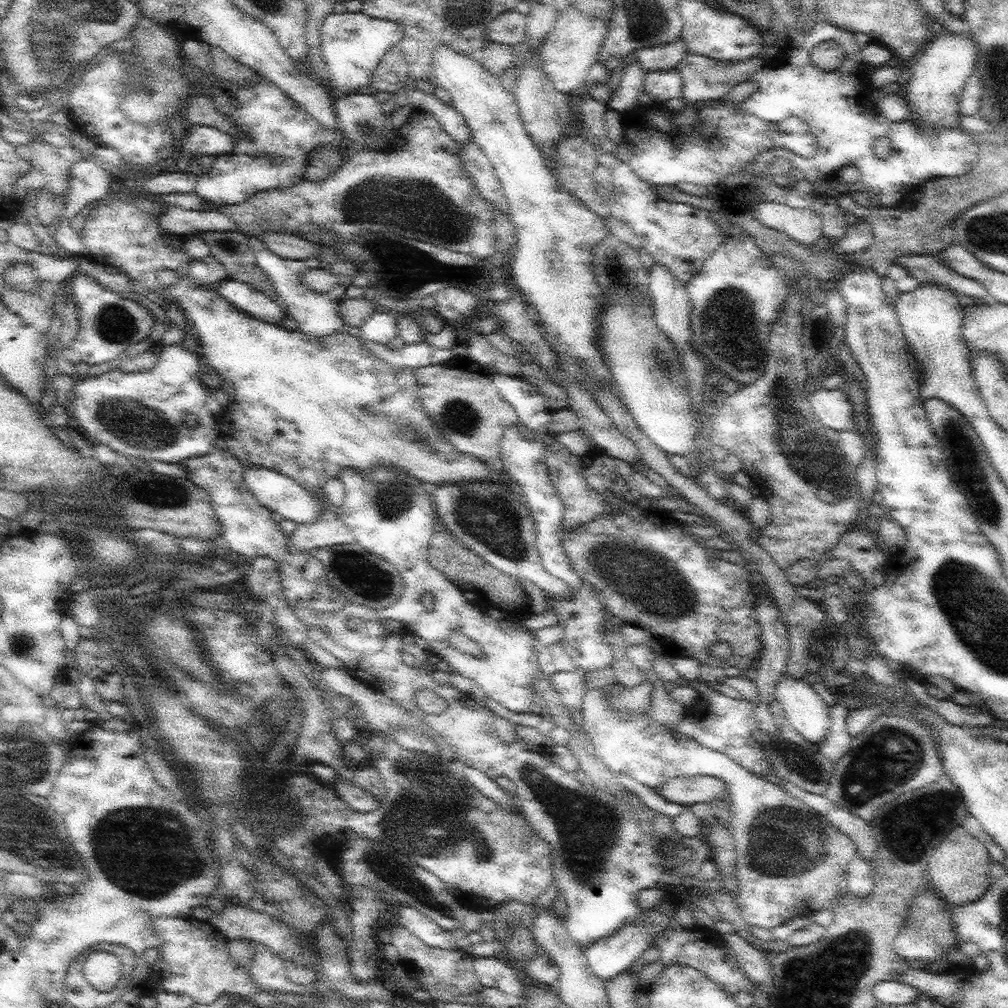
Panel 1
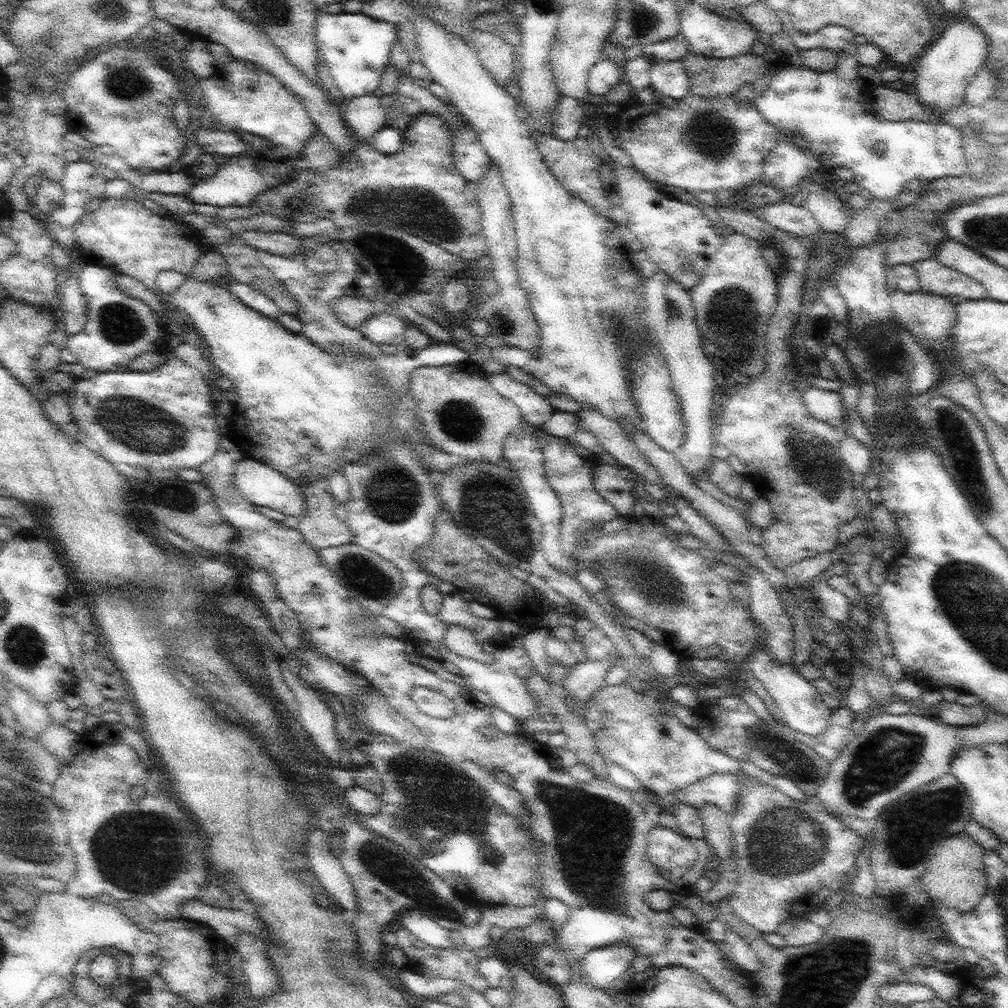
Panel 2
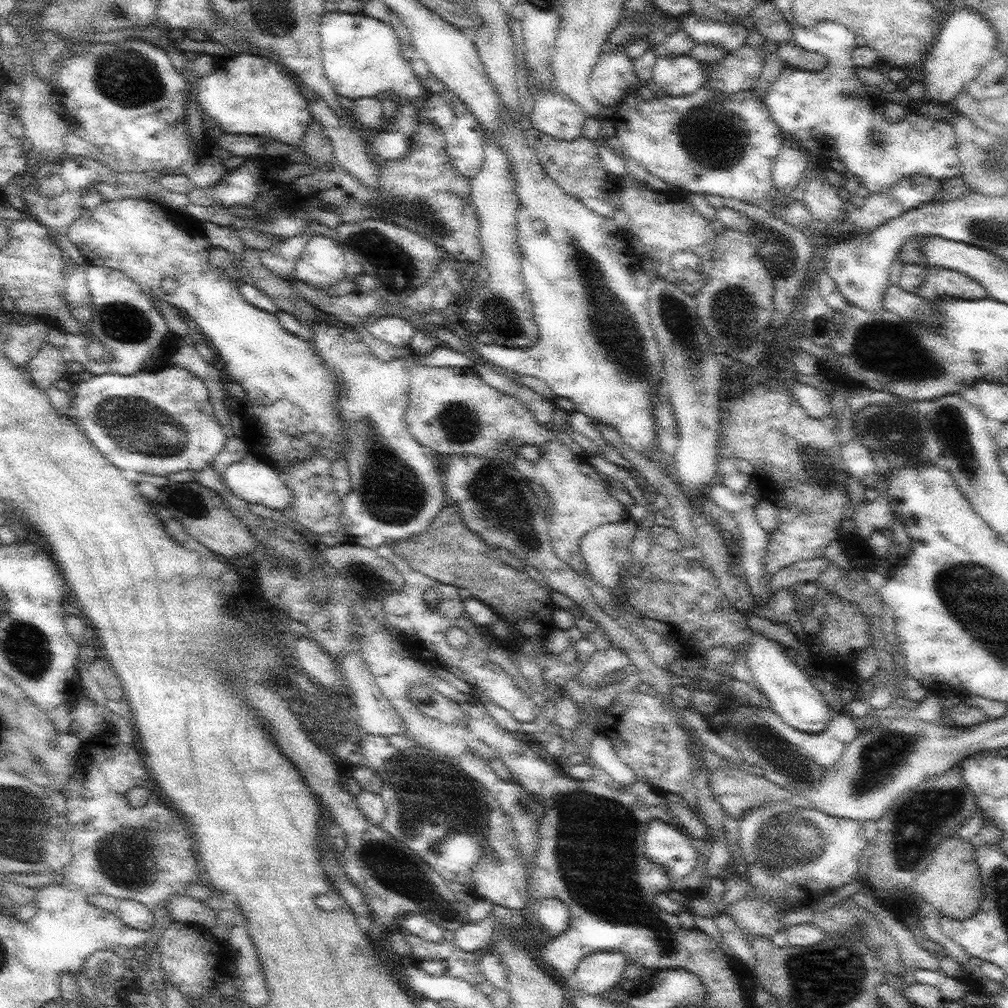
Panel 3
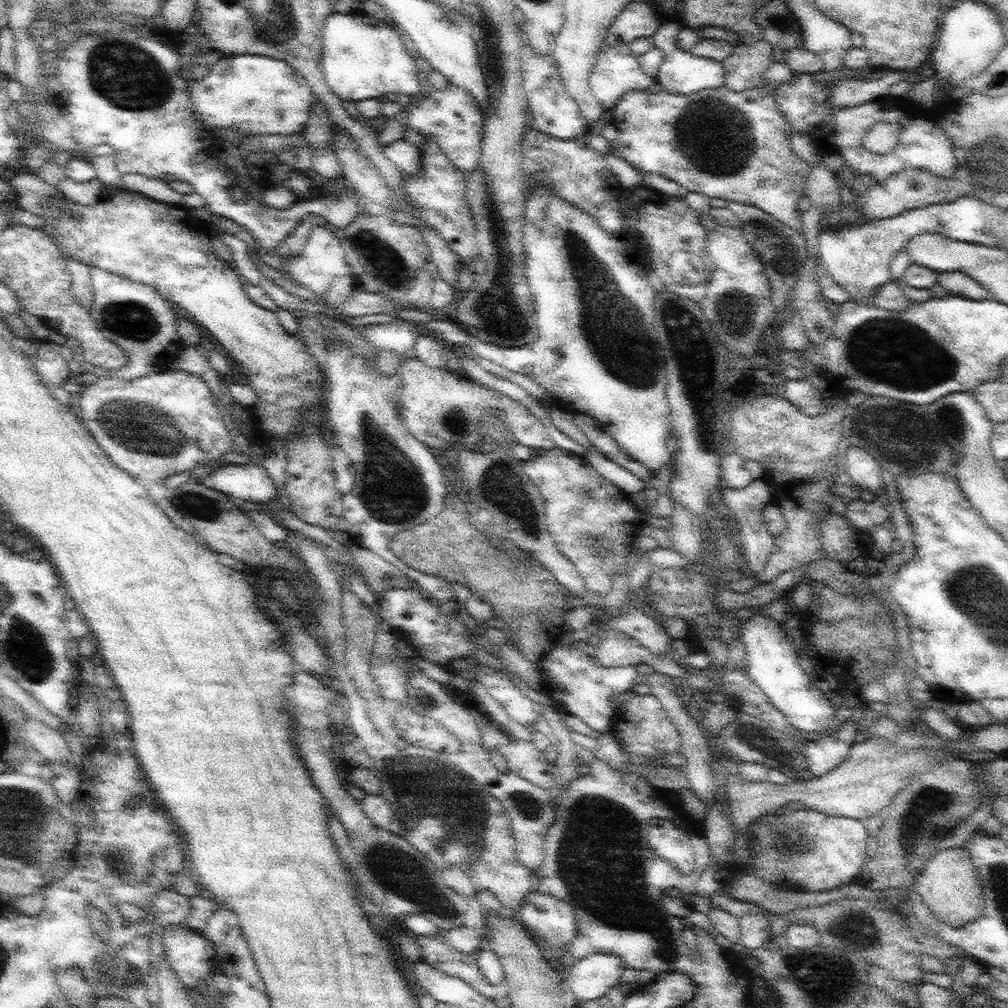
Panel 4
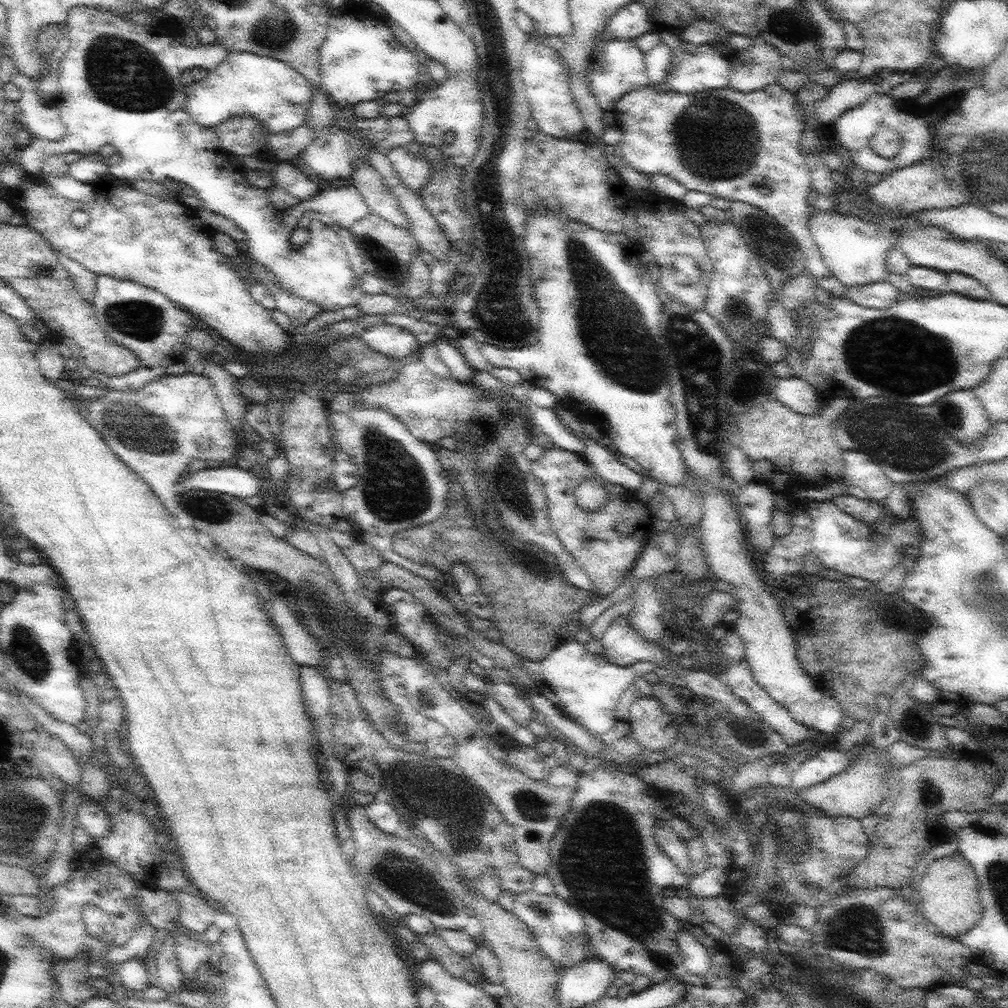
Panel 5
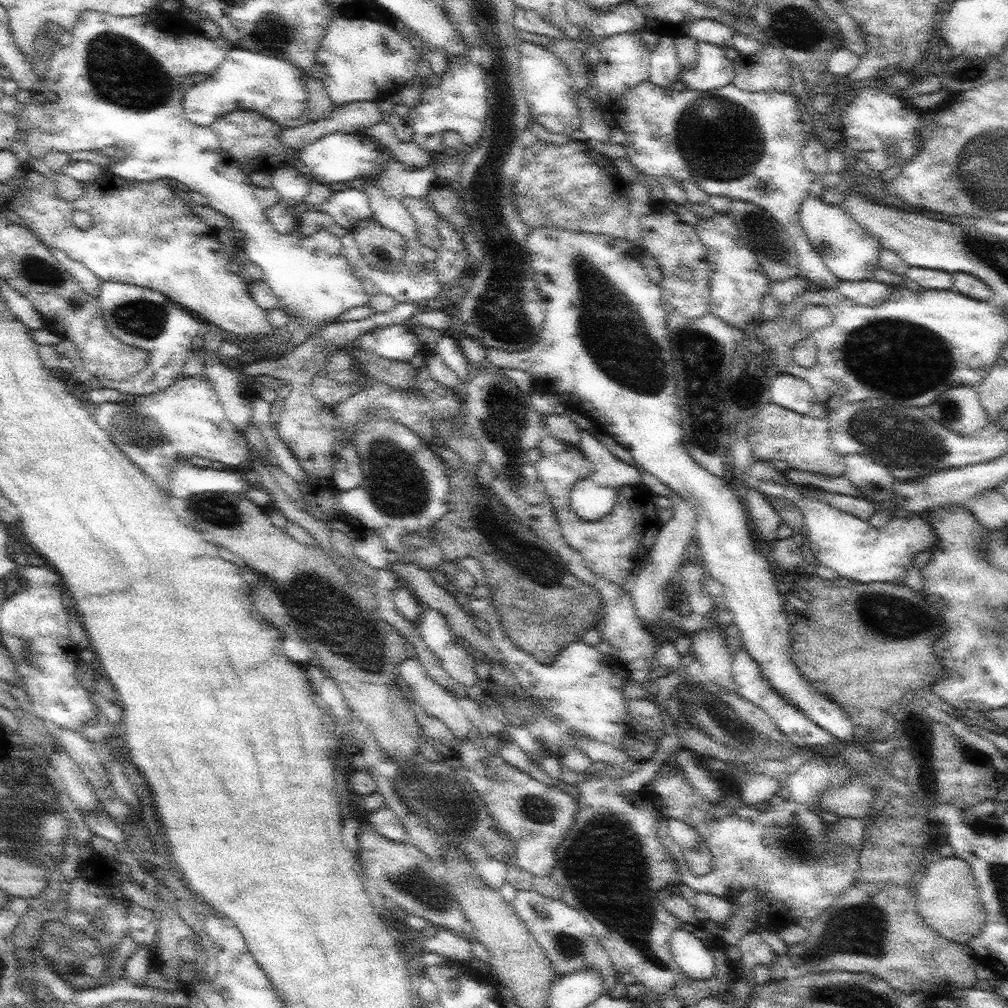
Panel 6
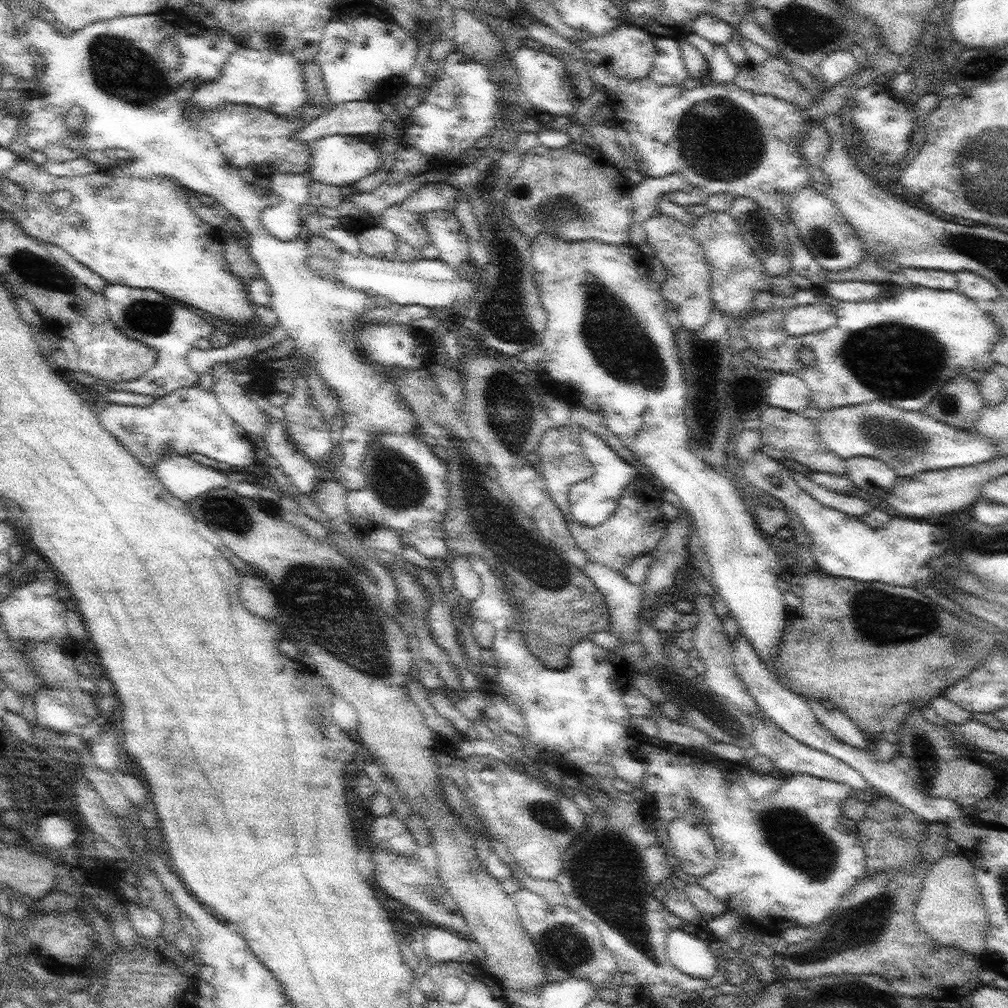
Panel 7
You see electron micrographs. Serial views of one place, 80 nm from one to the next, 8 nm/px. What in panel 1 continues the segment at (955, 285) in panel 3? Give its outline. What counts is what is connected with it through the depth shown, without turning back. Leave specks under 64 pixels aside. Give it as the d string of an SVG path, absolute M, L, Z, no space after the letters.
M920 253L900 255L894 263L907 268L920 284L936 283L948 287L956 294L964 294L972 298L982 299L984 296L989 296L987 286L984 286L983 282L958 274L951 267L943 264L937 255Z

